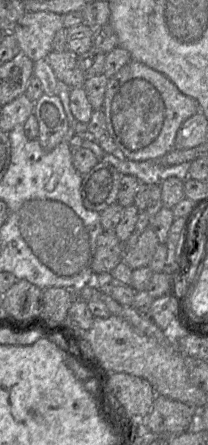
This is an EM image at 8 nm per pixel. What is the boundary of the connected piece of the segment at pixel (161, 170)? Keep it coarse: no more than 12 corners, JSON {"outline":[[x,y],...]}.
{"outline":[[91,137],[82,148],[99,162],[142,185],[160,185],[169,177],[188,178],[190,162],[173,166],[159,160],[132,161],[106,153]]}

